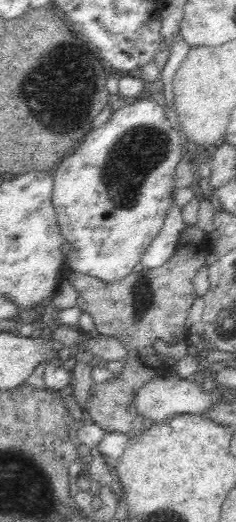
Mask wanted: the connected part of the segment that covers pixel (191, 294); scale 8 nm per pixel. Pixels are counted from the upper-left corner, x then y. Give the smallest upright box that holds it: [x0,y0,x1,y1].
[65,224,212,437]

